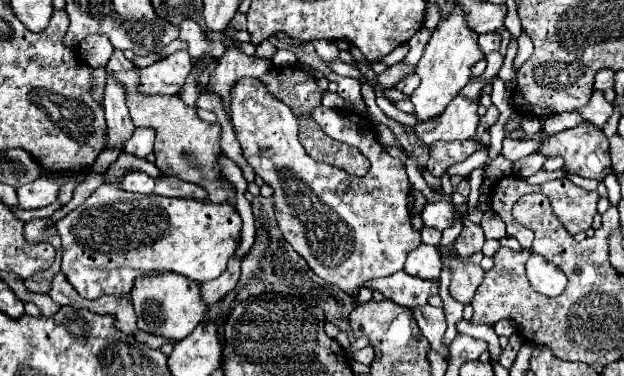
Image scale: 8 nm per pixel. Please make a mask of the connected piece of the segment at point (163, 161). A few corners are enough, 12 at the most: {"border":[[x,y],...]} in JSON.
{"border":[[140,70],[117,72],[135,126],[153,126],[155,166],[235,204],[219,184],[219,124],[179,96],[137,94]]}

